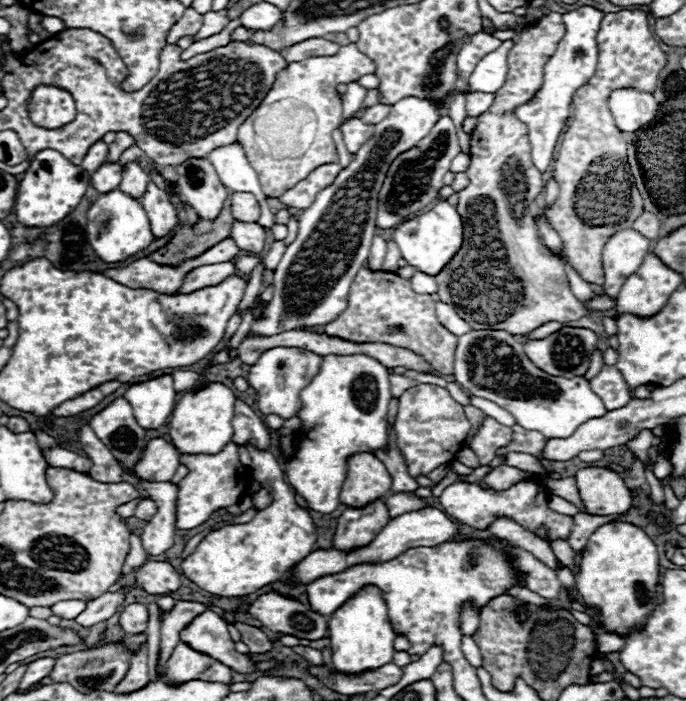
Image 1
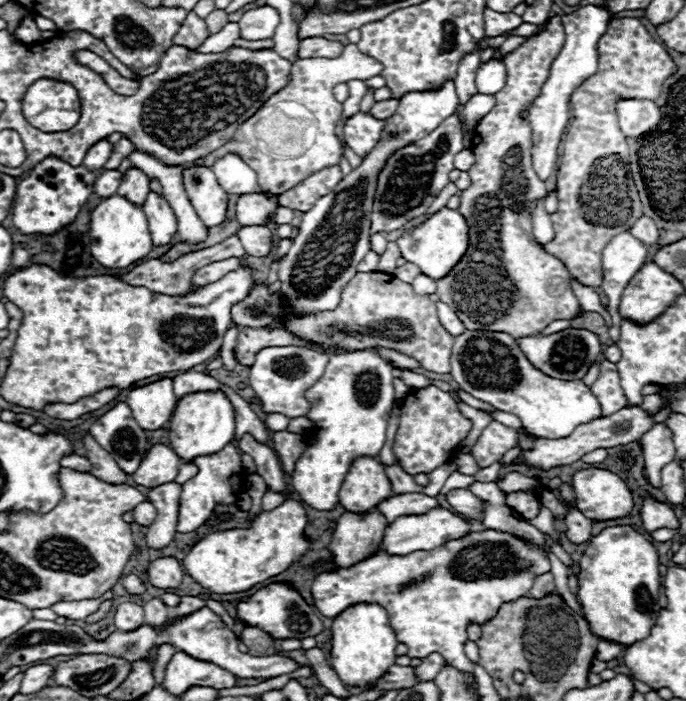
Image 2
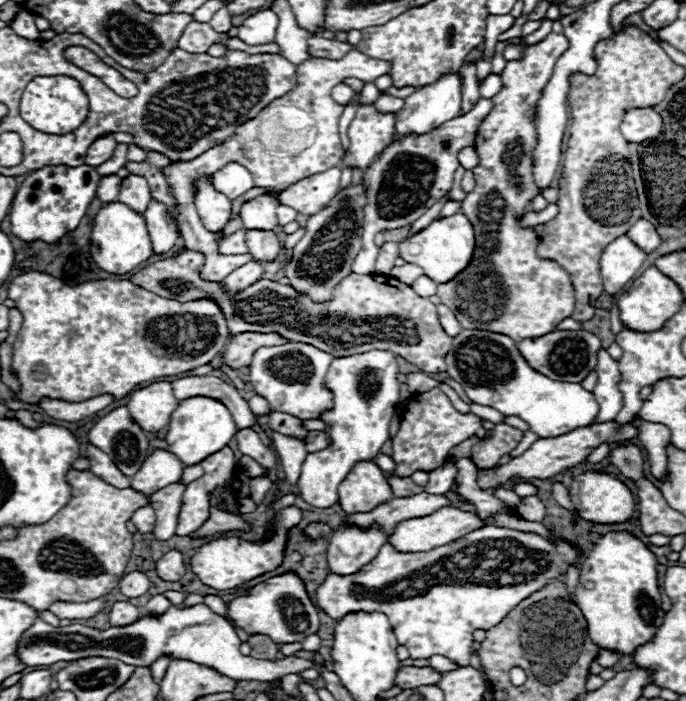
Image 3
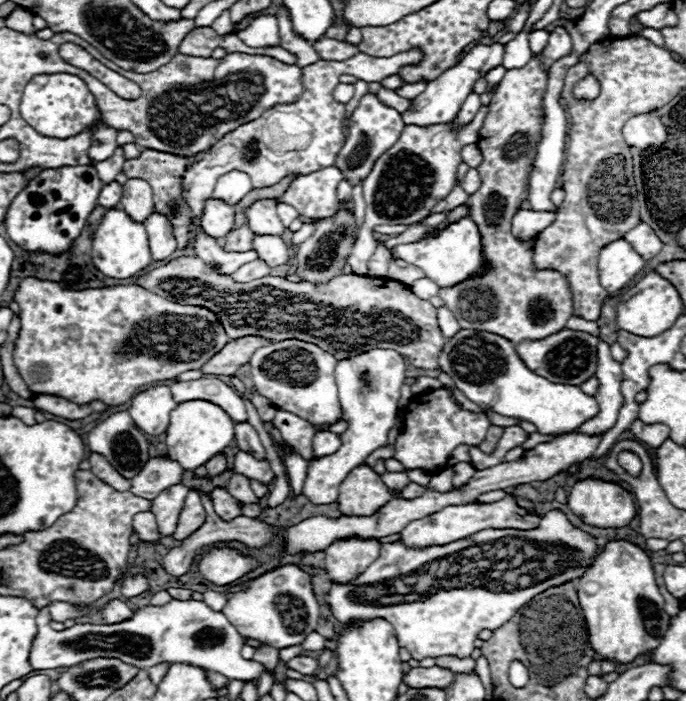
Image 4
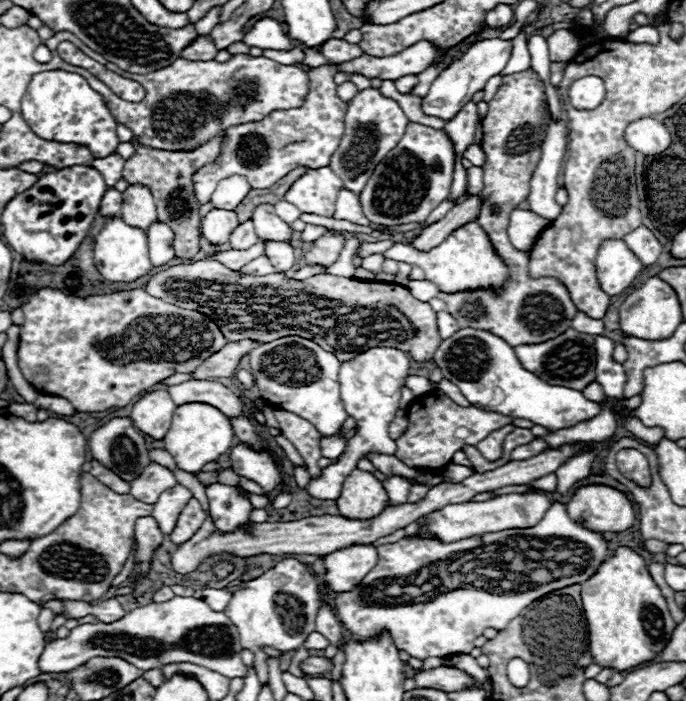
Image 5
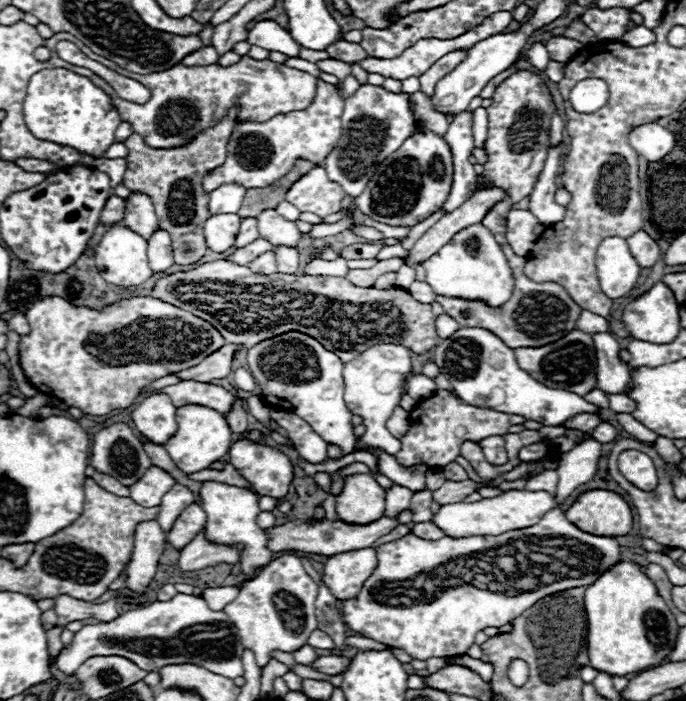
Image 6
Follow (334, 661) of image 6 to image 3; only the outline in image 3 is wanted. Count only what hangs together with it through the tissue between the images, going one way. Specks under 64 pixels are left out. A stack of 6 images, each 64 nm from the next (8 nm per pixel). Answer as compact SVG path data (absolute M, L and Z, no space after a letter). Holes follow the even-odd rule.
M194 604L188 608L170 606L160 616L140 616L134 624L128 626L112 626L108 630L98 630L82 624L72 626L60 626L54 628L46 624L44 620L36 618L32 628L24 634L24 644L20 644L20 660L26 666L32 668L46 668L56 662L74 662L80 658L90 656L104 656L104 658L116 658L132 666L150 666L160 656L168 658L180 658L190 660L208 668L214 668L216 672L222 672L224 676L240 682L240 680L262 680L270 682L274 678L280 678L284 674L300 674L314 666L312 660L288 656L276 662L270 660L256 660L252 656L240 654L242 640L236 634L236 628L224 618L214 614L206 604Z

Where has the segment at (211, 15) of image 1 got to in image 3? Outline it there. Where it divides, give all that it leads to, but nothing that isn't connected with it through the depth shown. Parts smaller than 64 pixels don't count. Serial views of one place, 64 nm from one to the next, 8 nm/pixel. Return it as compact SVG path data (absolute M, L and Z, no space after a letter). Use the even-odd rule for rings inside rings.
M224 8L224 10L216 12L214 18L210 20L210 26L212 26L216 32L226 32L226 30L230 30L230 26L232 26L232 18L230 18L228 10Z

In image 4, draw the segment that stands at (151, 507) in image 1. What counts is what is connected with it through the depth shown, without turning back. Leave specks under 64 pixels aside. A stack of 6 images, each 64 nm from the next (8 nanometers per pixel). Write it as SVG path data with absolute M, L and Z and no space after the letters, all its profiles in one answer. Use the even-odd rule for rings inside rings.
M140 512L140 516L136 516L132 524L140 542L158 542L162 538L152 512Z

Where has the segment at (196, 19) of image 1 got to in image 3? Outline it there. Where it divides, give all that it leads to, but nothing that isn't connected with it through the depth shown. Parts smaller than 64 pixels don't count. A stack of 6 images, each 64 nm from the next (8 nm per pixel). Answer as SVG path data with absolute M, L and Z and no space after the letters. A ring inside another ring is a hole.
M194 20L194 24L190 24L188 30L184 30L184 34L178 40L178 48L192 52L192 54L208 52L208 48L212 44L224 44L230 50L244 50L248 54L262 52L262 44L260 46L248 46L240 38L230 38L228 34L218 34L212 30L210 24L200 24L196 20Z

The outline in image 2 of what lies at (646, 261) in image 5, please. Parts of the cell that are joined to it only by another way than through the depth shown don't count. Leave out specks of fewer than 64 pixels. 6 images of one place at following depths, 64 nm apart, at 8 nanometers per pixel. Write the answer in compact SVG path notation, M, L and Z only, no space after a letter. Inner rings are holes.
M642 216L640 220L636 220L636 224L630 228L630 234L636 236L648 248L658 242L658 228L656 228L656 224L648 216Z

